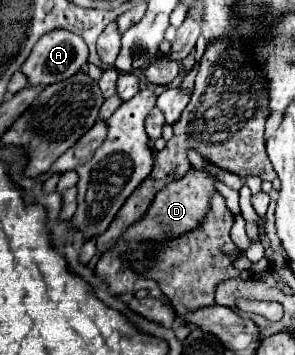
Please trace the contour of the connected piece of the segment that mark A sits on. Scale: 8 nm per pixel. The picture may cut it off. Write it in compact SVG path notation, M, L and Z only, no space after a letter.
M53 30L33 46L29 58L21 66L21 72L27 76L29 86L41 86L41 84L49 86L71 78L81 70L85 62L87 62L87 44L81 40L81 36L65 30Z

